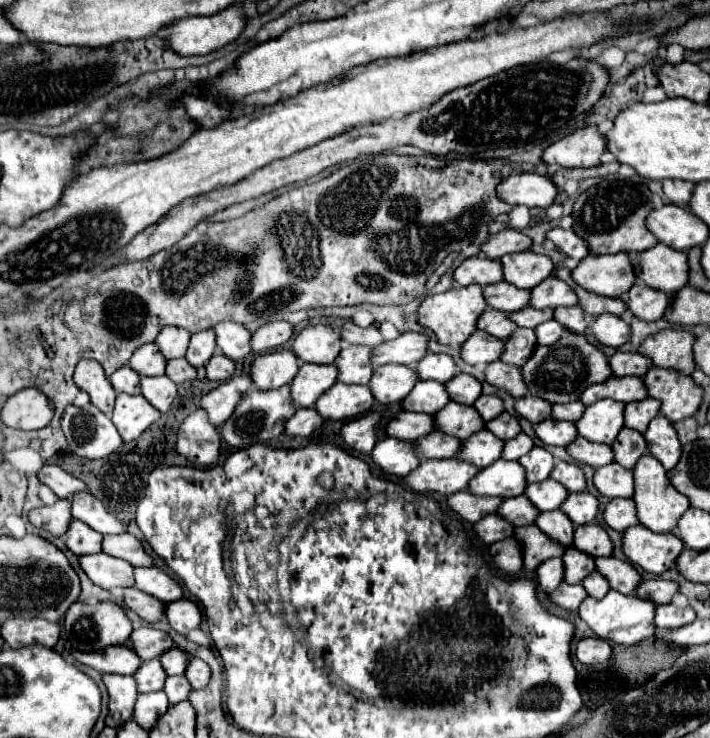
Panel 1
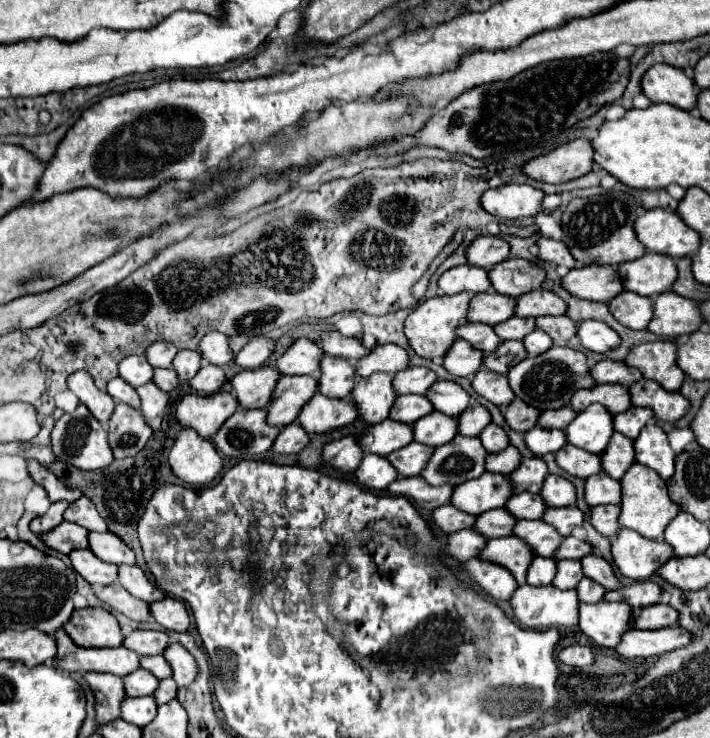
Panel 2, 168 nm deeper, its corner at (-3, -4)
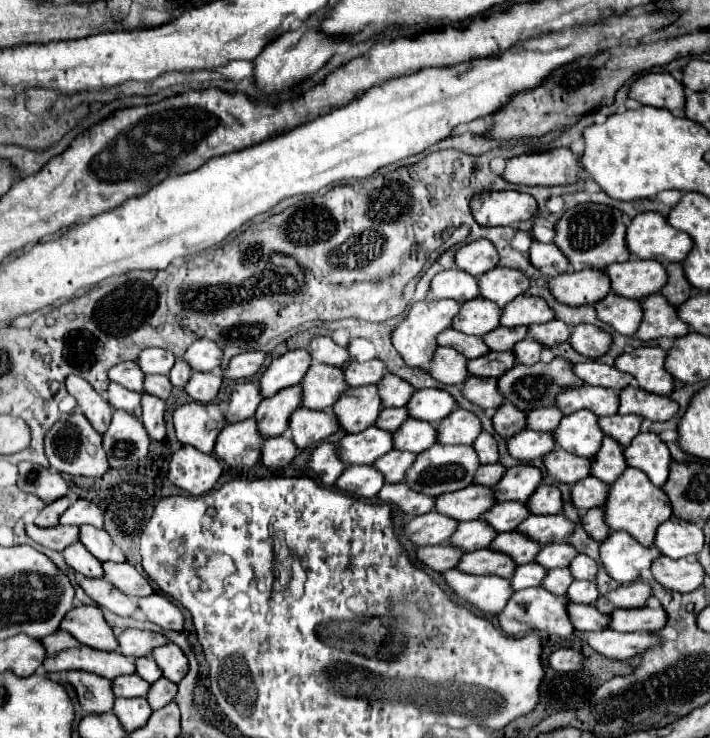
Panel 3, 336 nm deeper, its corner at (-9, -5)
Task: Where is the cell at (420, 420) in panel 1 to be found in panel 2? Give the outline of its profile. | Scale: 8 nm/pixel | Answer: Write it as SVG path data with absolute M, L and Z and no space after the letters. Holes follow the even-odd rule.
M386 419L382 423L370 425L366 433L372 433L372 445L366 445L366 453L378 453L378 455L390 455L396 449L402 449L404 445L414 441L414 429L412 425Z

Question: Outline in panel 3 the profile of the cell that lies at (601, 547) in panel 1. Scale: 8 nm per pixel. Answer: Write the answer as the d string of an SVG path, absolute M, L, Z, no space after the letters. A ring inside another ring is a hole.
M562 542L562 544L546 544L542 546L540 554L534 558L536 564L540 564L546 570L554 570L554 568L566 568L570 564L570 558L574 558L578 552L574 550L574 546Z

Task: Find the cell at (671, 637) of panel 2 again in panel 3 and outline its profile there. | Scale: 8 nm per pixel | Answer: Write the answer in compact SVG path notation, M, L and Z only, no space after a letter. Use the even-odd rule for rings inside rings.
M600 630L600 632L574 632L576 638L582 644L588 644L592 650L606 658L614 660L628 660L634 658L636 654L642 654L648 646L658 642L654 634L618 634L616 630Z

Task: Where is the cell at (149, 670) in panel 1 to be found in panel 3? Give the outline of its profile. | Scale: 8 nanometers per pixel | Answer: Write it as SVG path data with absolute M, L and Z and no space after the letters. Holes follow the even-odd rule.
M128 674L128 676L118 676L112 680L112 692L116 696L124 698L134 698L134 696L144 696L148 690L148 682L138 678L138 674Z

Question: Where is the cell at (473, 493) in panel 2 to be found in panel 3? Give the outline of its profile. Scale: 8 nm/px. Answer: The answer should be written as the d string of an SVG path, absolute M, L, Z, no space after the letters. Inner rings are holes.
M472 484L454 494L438 496L434 510L438 510L440 514L444 514L448 518L462 522L462 520L480 518L480 514L490 510L490 504L496 504L494 498L490 498L490 488Z

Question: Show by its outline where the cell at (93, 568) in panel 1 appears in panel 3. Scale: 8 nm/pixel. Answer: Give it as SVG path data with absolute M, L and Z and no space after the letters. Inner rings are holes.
M80 542L68 546L62 550L62 556L70 568L74 568L78 574L88 576L88 578L98 578L102 576L102 562L98 562Z

